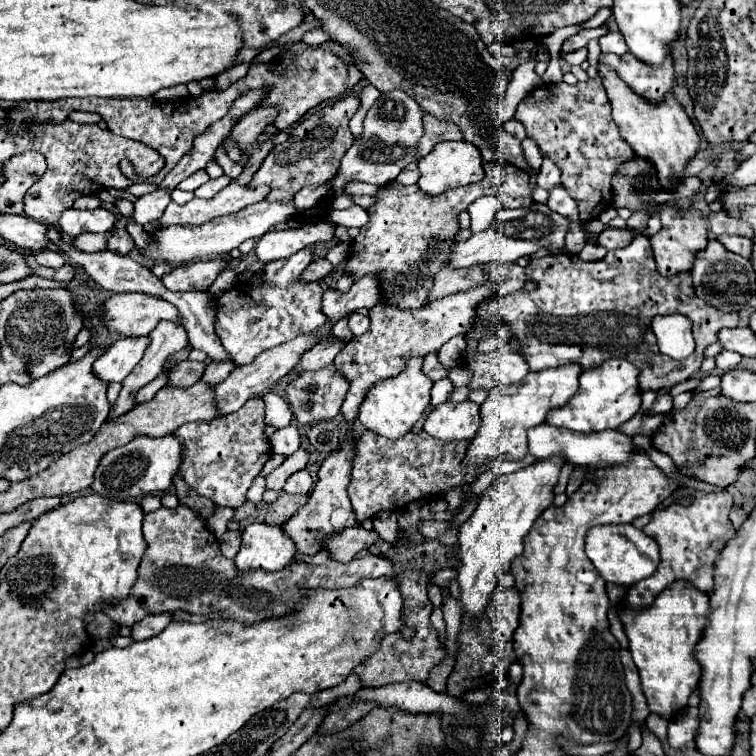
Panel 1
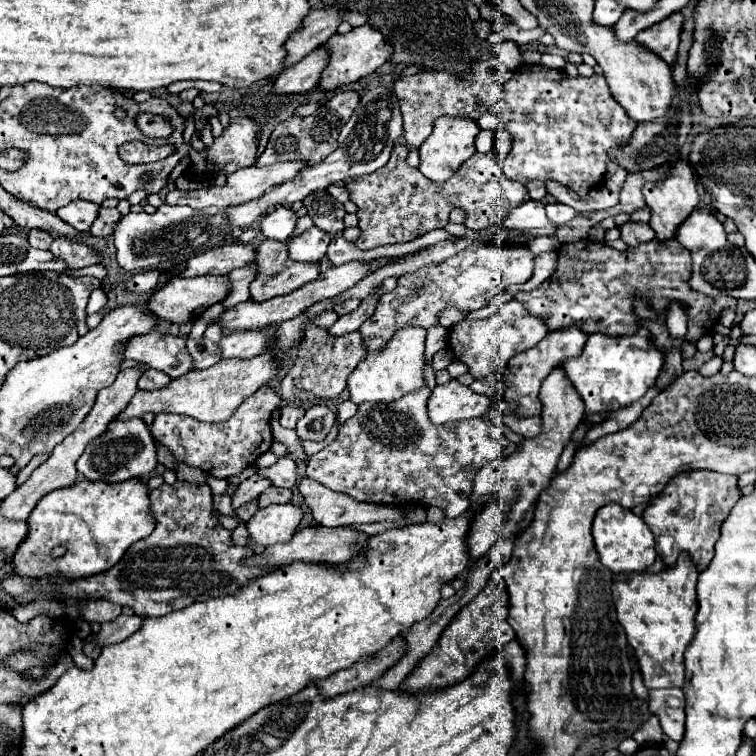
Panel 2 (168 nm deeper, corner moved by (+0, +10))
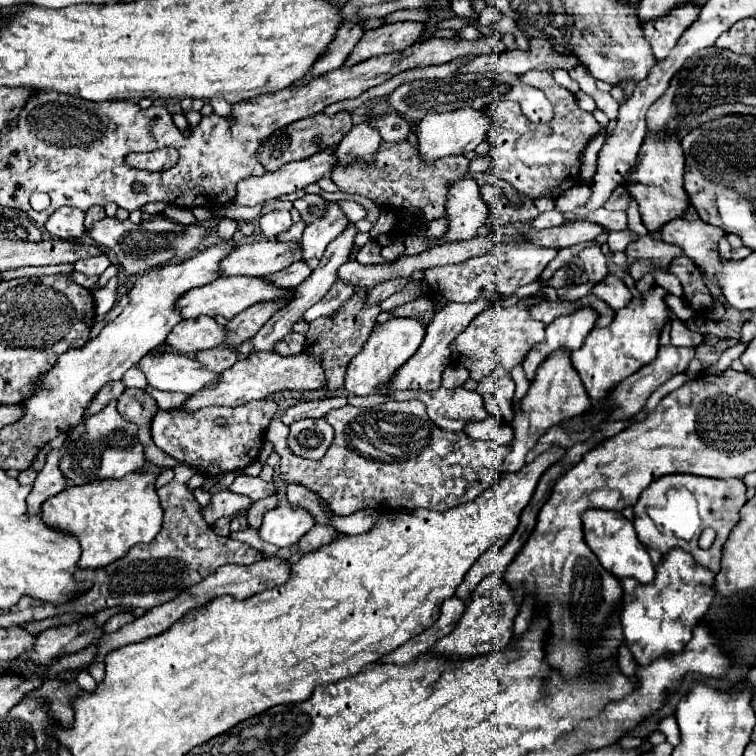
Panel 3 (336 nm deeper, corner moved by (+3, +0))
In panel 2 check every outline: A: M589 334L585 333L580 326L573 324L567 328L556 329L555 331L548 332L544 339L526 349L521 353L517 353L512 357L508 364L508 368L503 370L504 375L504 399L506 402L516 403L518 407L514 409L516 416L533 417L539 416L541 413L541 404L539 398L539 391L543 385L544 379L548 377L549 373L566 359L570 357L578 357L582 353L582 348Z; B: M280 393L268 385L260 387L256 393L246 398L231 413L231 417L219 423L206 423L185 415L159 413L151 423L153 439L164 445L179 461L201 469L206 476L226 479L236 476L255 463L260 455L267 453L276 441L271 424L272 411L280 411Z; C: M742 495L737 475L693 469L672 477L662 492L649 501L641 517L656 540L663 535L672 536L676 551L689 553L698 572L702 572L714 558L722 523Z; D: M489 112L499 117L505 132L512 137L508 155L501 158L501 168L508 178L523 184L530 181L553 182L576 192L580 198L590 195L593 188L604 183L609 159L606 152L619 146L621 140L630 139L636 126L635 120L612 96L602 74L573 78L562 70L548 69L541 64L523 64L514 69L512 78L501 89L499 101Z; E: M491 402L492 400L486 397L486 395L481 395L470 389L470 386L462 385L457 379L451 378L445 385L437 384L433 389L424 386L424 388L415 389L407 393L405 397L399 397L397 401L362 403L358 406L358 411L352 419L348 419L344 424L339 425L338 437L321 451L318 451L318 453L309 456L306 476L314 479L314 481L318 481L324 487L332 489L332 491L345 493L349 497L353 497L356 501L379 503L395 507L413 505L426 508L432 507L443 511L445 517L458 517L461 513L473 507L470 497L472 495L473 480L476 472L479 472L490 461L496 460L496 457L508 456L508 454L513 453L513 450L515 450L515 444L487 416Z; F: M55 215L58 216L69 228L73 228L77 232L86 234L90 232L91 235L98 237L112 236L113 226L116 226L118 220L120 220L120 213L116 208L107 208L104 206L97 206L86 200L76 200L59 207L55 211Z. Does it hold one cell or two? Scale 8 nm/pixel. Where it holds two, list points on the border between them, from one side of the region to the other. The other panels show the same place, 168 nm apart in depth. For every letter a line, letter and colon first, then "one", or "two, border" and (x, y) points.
A: one
B: one
C: one
D: one
E: two, border (431, 389), (426, 402), (426, 410), (429, 418), (436, 424), (486, 416)
F: two, border (100, 206), (89, 226), (89, 231)

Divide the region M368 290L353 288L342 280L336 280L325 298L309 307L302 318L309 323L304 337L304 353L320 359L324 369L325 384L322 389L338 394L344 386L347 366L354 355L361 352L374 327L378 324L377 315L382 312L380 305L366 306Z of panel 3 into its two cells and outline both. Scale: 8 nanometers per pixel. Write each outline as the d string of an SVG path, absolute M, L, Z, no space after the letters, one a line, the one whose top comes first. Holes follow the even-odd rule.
M336 280L329 292L325 294L325 298L309 307L302 318L306 320L306 323L311 323L317 318L334 317L344 307L345 303L353 298L354 290L355 288L345 284L342 280Z
M356 288L353 298L345 303L334 317L321 317L311 321L308 331L304 334L304 353L320 359L320 365L325 373L325 384L322 389L329 393L338 394L339 389L344 386L347 366L353 360L354 355L361 352L374 327L378 324L377 315L382 312L382 309L380 305L366 306L367 292L368 290Z

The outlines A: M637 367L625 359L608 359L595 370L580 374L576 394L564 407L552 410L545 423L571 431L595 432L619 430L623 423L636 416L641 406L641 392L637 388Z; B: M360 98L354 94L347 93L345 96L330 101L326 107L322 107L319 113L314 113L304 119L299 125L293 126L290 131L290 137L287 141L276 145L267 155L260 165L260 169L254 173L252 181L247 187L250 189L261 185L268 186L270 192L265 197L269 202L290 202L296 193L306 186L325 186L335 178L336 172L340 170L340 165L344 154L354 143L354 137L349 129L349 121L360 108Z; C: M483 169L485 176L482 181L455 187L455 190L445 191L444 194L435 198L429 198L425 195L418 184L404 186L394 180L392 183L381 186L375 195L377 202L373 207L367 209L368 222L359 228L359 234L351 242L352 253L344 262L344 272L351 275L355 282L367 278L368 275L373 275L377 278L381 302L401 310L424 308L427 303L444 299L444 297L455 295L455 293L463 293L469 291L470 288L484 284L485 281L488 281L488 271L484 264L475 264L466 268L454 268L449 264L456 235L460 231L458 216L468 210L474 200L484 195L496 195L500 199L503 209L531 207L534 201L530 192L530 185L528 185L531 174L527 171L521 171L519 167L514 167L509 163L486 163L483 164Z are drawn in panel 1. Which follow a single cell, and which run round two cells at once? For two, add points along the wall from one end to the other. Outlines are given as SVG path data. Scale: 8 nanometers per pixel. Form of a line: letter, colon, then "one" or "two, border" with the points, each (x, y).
A: one
B: one
C: one

